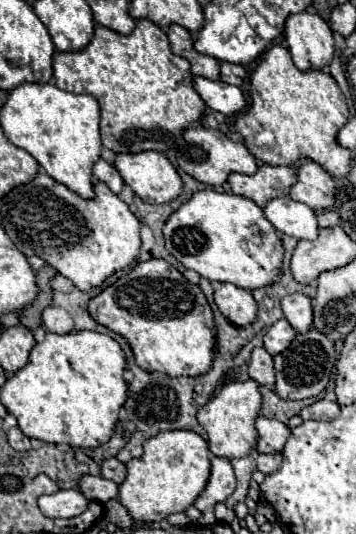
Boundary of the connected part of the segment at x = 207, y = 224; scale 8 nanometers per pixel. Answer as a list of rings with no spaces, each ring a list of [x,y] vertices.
[[[200,190],[182,204],[164,224],[166,250],[184,264],[196,270],[202,278],[230,282],[238,288],[254,290],[280,280],[284,246],[276,228],[266,220],[264,210],[250,198]]]

